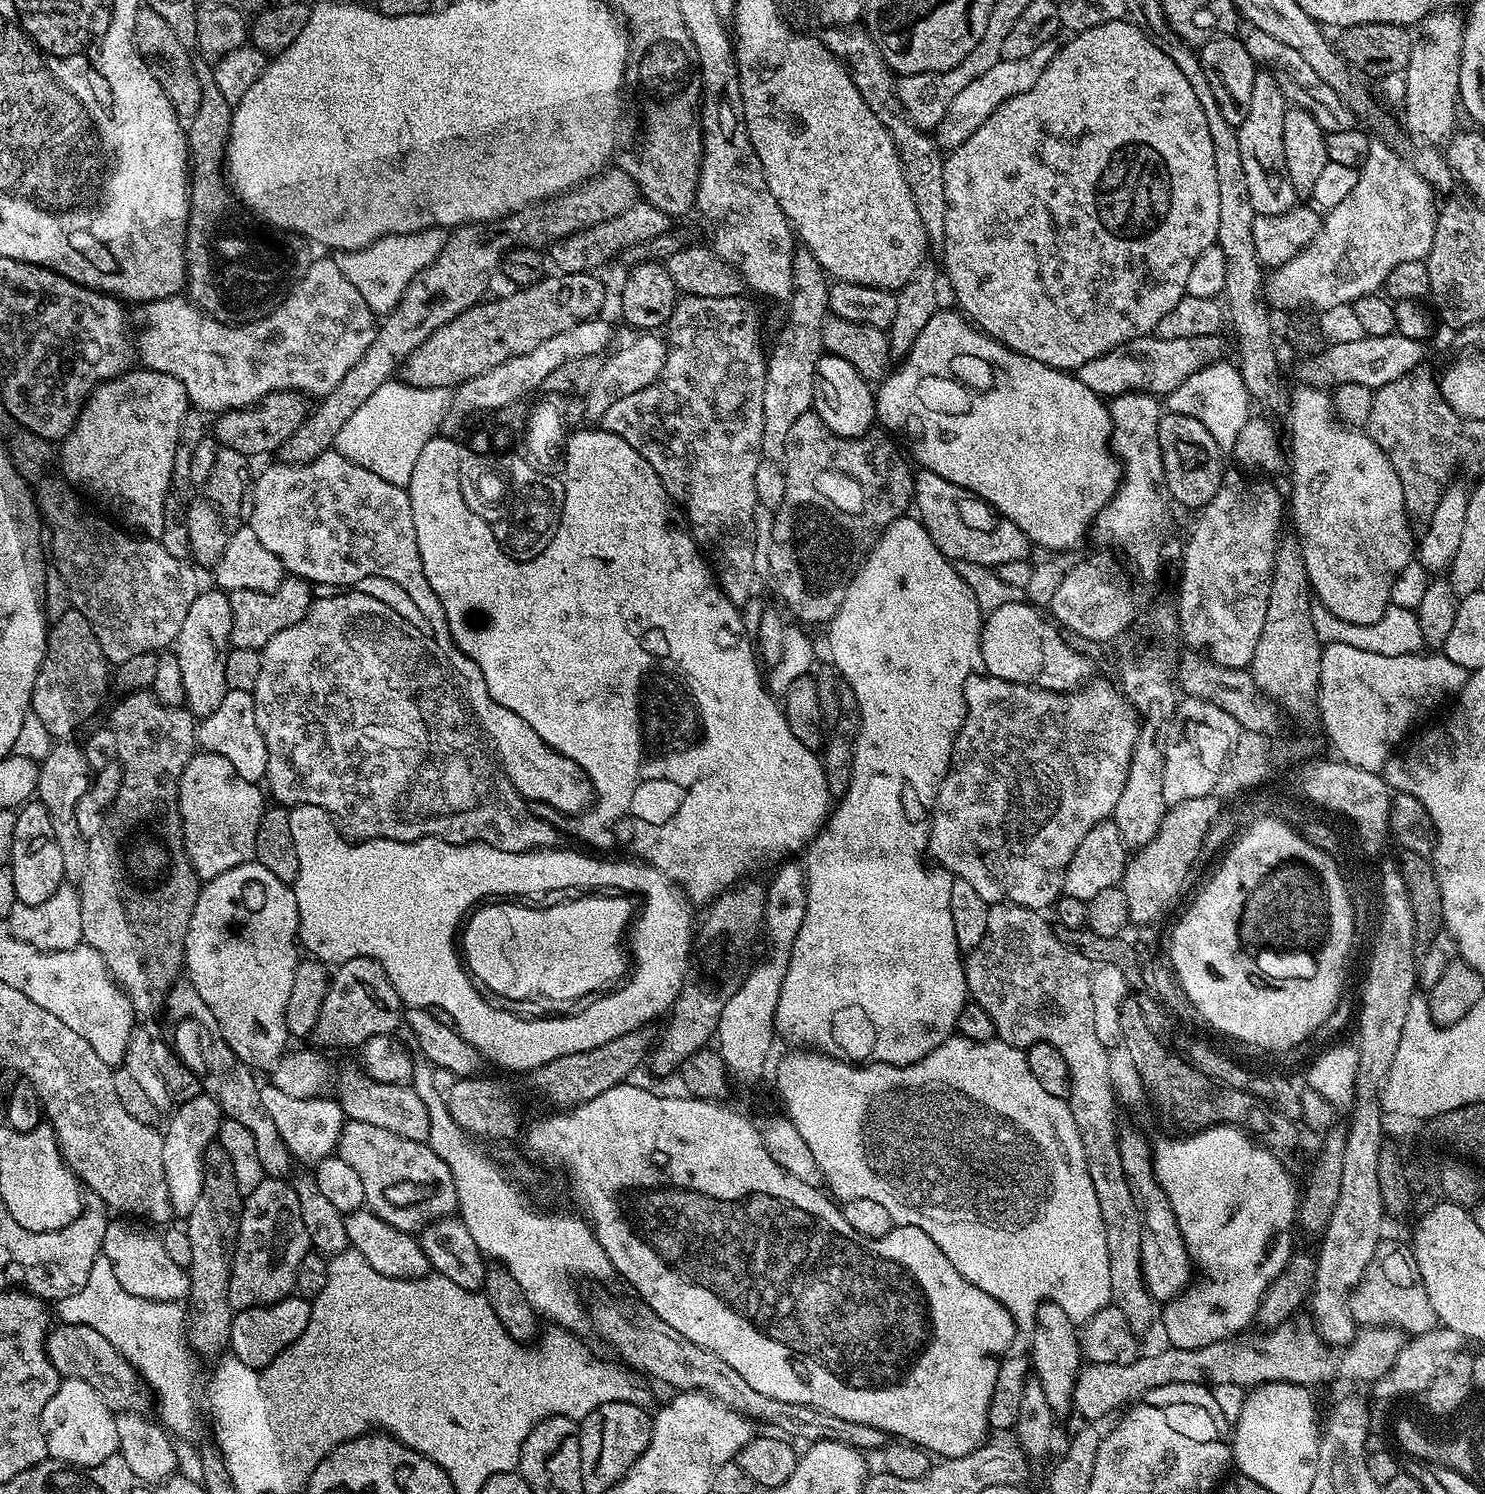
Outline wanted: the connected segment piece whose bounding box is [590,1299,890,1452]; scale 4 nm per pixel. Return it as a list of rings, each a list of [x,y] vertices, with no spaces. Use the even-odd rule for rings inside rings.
[[[612,1300],[609,1304],[596,1304],[592,1312],[590,1308],[590,1320],[592,1316],[592,1324],[596,1327],[597,1334],[621,1356],[619,1359],[631,1371],[643,1374],[653,1381],[661,1380],[662,1383],[669,1384],[672,1390],[704,1392],[722,1402],[722,1406],[743,1414],[749,1420],[768,1424],[774,1427],[771,1429],[785,1437],[798,1438],[808,1444],[838,1441],[863,1452],[878,1452],[890,1442],[888,1433],[876,1427],[847,1422],[846,1419],[818,1411],[808,1404],[766,1398],[766,1394],[758,1394],[758,1390],[754,1390],[754,1386],[750,1386],[750,1382],[746,1382],[746,1378],[742,1378],[742,1374],[738,1374],[734,1366],[726,1366],[726,1362],[718,1358],[718,1354],[702,1346],[694,1346],[690,1338],[682,1338],[682,1334],[678,1334],[674,1326],[662,1322],[662,1318],[658,1318],[658,1314],[650,1310],[650,1306],[632,1300]]]

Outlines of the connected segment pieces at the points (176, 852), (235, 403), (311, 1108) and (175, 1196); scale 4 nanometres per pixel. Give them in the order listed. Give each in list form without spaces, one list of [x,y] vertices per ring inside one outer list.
[[[137,690],[119,697],[121,700],[112,708],[112,721],[110,727],[116,739],[118,750],[116,759],[122,770],[122,786],[118,786],[118,794],[112,797],[112,805],[108,807],[108,815],[105,816],[102,826],[91,833],[88,840],[88,861],[84,872],[78,878],[78,891],[82,902],[82,934],[83,943],[90,945],[98,954],[102,954],[102,962],[106,962],[108,973],[116,980],[116,986],[128,996],[137,1017],[156,1016],[165,1011],[168,1002],[168,992],[174,984],[181,979],[184,968],[184,943],[190,926],[190,914],[194,914],[194,902],[198,902],[198,894],[202,887],[202,881],[196,875],[194,866],[184,849],[184,831],[180,821],[180,779],[182,770],[190,762],[190,758],[197,751],[196,742],[197,721],[187,707],[171,708],[162,702],[158,702],[151,691]]]
[[[313,259],[311,266],[306,270],[306,274],[300,281],[293,286],[291,292],[283,297],[281,303],[275,305],[267,314],[261,315],[260,320],[253,319],[247,324],[230,325],[224,324],[221,320],[216,320],[213,316],[209,316],[203,308],[197,306],[191,299],[185,298],[183,295],[177,294],[167,296],[161,300],[154,300],[143,305],[144,308],[140,312],[140,333],[135,333],[134,348],[140,351],[140,360],[145,369],[149,372],[165,372],[178,378],[182,382],[182,386],[188,392],[188,403],[193,409],[201,408],[204,412],[212,412],[211,414],[219,414],[228,412],[231,408],[249,408],[251,404],[258,404],[261,400],[265,400],[271,392],[299,392],[305,397],[323,398],[327,396],[330,390],[334,390],[334,386],[338,386],[338,382],[342,382],[342,378],[346,378],[346,374],[350,370],[350,366],[354,366],[354,362],[358,362],[358,358],[362,358],[362,354],[366,354],[366,350],[370,350],[370,344],[374,342],[378,320],[374,313],[370,310],[370,306],[366,306],[366,298],[362,298],[362,294],[358,294],[358,290],[354,290],[354,286],[346,278],[346,274],[342,274],[339,263],[335,259],[320,260]]]
[[[264,1086],[260,1090],[260,1101],[266,1114],[274,1122],[282,1142],[292,1151],[297,1161],[315,1162],[331,1153],[337,1147],[340,1131],[344,1129],[346,1117],[335,1099],[306,1099],[284,1096],[273,1086]]]
[[[207,1094],[190,1098],[185,1104],[176,1104],[174,1110],[176,1113],[162,1128],[162,1166],[166,1172],[166,1190],[170,1194],[172,1211],[177,1217],[186,1218],[194,1210],[198,1194],[202,1194],[204,1155],[220,1135],[222,1113],[216,1099]]]

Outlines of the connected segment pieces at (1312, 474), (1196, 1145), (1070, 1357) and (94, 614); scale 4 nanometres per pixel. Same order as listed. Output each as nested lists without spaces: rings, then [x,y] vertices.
[[[1301,383],[1300,388],[1292,392],[1292,401],[1288,404],[1288,428],[1292,431],[1292,448],[1290,444],[1290,472],[1292,468],[1292,520],[1296,523],[1295,535],[1299,539],[1301,552],[1304,555],[1306,574],[1311,584],[1311,591],[1327,612],[1337,616],[1345,625],[1373,624],[1382,618],[1382,614],[1389,608],[1391,586],[1396,576],[1410,562],[1414,560],[1413,525],[1408,519],[1408,512],[1404,508],[1404,481],[1394,470],[1390,458],[1369,438],[1367,431],[1357,430],[1344,424],[1332,409],[1331,395],[1325,389],[1315,388],[1312,384]]]
[[[1213,1124],[1191,1134],[1176,1135],[1180,1136],[1154,1144],[1152,1169],[1174,1210],[1192,1263],[1204,1271],[1204,1277],[1163,1305],[1162,1320],[1164,1316],[1164,1332],[1171,1347],[1198,1350],[1219,1340],[1233,1339],[1247,1329],[1244,1327],[1248,1323],[1255,1321],[1261,1300],[1294,1253],[1292,1227],[1294,1230],[1298,1224],[1298,1188],[1296,1192],[1296,1180],[1275,1156],[1277,1153],[1253,1139],[1243,1127]]]
[[[1045,1301],[1034,1313],[1034,1325],[1030,1335],[1028,1357],[1035,1379],[1046,1393],[1053,1413],[1069,1411],[1072,1405],[1073,1390],[1077,1382],[1077,1374],[1082,1367],[1080,1337],[1075,1321],[1056,1303]]]
[[[48,479],[39,481],[40,492],[38,488],[35,497],[43,527],[47,535],[48,532],[52,535],[50,560],[65,580],[71,607],[79,610],[86,622],[90,622],[94,638],[98,638],[98,646],[102,646],[102,654],[108,659],[109,665],[118,666],[126,662],[126,658],[134,658],[134,654],[156,652],[175,645],[178,630],[182,630],[182,621],[186,619],[190,602],[194,602],[198,591],[197,569],[191,563],[172,557],[159,539],[145,538],[123,527],[115,528],[102,517],[88,512],[87,506],[76,497],[77,489],[67,480]]]

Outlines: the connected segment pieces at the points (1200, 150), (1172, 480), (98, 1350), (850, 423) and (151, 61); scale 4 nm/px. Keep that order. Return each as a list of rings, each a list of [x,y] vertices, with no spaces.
[[[1125,18],[1106,22],[1102,26],[1094,26],[1085,32],[1077,32],[1068,38],[1072,40],[1066,41],[1064,45],[1061,43],[1056,49],[1054,58],[1046,66],[1046,70],[1042,70],[1038,82],[1034,82],[1034,86],[1030,86],[1030,90],[1017,96],[1011,96],[1002,106],[998,106],[998,110],[986,122],[982,122],[982,126],[978,126],[978,130],[974,130],[974,134],[970,134],[970,138],[966,138],[966,142],[962,142],[947,153],[944,162],[946,238],[942,253],[942,259],[944,259],[942,272],[943,275],[944,272],[948,275],[948,284],[952,287],[957,302],[960,303],[959,311],[985,336],[991,336],[993,340],[1006,345],[1010,350],[1023,356],[1029,356],[1051,368],[1059,368],[1062,372],[1078,370],[1082,366],[1086,366],[1086,362],[1094,362],[1094,358],[1098,358],[1118,346],[1128,344],[1143,336],[1153,335],[1158,322],[1162,322],[1162,318],[1166,314],[1170,314],[1170,310],[1174,310],[1174,306],[1178,306],[1178,302],[1186,295],[1186,281],[1190,279],[1190,269],[1193,268],[1194,262],[1198,262],[1198,254],[1202,254],[1202,250],[1206,250],[1211,244],[1216,243],[1218,234],[1218,174],[1214,170],[1214,142],[1210,142],[1210,126],[1206,126],[1206,114],[1202,114],[1202,106],[1198,102],[1198,97],[1194,95],[1190,82],[1186,82],[1182,70],[1178,70],[1178,66],[1174,66],[1174,62],[1170,62],[1167,54],[1156,45],[1155,39],[1139,23],[1131,24],[1130,20]]]
[[[1165,411],[1158,422],[1158,446],[1162,450],[1164,482],[1171,499],[1180,504],[1189,504],[1193,510],[1205,508],[1224,483],[1225,449],[1214,442],[1214,437],[1198,418],[1186,414]]]
[[[57,1323],[49,1331],[46,1341],[48,1350],[48,1361],[56,1367],[56,1373],[62,1378],[71,1378],[86,1382],[86,1386],[94,1386],[98,1394],[103,1398],[108,1407],[121,1412],[135,1412],[137,1414],[145,1411],[144,1407],[150,1404],[150,1392],[146,1387],[140,1375],[136,1373],[136,1367],[133,1366],[98,1330],[90,1330],[90,1326],[81,1324]]]
[[[831,354],[821,355],[816,364],[812,408],[818,418],[822,418],[822,422],[826,422],[830,430],[834,430],[834,434],[851,440],[873,431],[878,420],[873,385],[864,380],[862,374],[858,374],[858,370],[850,366],[850,362]]]
[[[144,6],[136,15],[136,25],[132,37],[138,54],[146,62],[150,74],[154,74],[154,78],[158,78],[158,86],[162,86],[162,90],[166,90],[176,115],[180,117],[181,121],[191,122],[194,114],[198,114],[198,106],[202,106],[202,87],[199,85],[197,75],[194,74],[191,58],[185,47],[178,42],[174,30],[166,24],[166,19],[155,13],[154,9]]]

